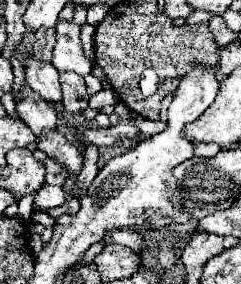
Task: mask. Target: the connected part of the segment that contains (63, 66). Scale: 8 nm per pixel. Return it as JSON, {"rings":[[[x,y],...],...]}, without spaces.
{"rings":[[[59,21],[55,25],[57,41],[53,51],[53,65],[59,71],[75,71],[77,75],[85,77],[91,73],[91,61],[83,53],[83,45],[79,39],[81,27],[73,21]]]}

